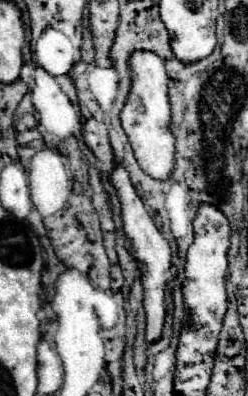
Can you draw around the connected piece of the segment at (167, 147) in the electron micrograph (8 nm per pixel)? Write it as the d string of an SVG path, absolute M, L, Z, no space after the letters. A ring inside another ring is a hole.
M133 51L129 57L131 73L131 91L127 95L125 107L121 109L121 125L129 137L129 143L135 151L135 159L147 175L153 179L167 179L173 171L173 133L169 129L171 113L167 99L167 73L163 61L153 51Z

